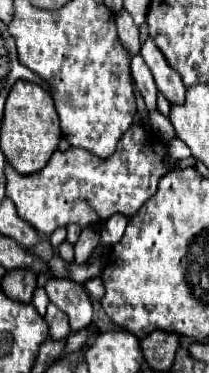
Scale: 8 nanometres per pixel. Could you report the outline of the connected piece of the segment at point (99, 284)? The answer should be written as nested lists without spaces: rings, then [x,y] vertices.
[[[96,277],[95,279],[87,281],[84,288],[94,298],[94,300],[98,302],[101,301],[105,294],[105,288],[101,277]]]

